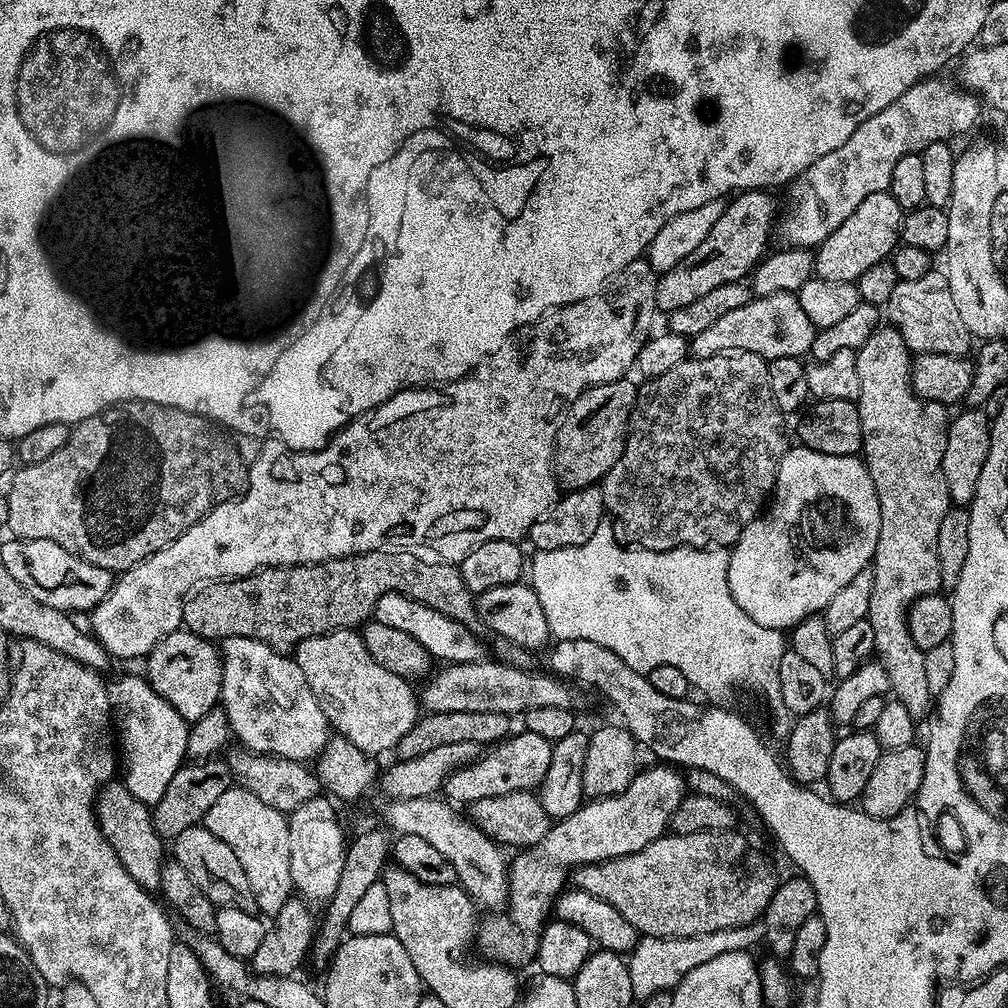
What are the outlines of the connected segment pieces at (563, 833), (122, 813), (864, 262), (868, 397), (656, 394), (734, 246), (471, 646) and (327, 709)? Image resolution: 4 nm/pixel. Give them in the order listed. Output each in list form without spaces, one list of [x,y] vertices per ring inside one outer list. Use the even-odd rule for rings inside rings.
[[[660,766],[664,768],[648,768],[637,771],[633,776],[630,786],[622,790],[616,796],[601,796],[592,798],[574,814],[570,814],[565,820],[557,820],[549,827],[546,838],[540,842],[515,853],[511,857],[508,870],[508,898],[506,901],[506,913],[508,920],[512,924],[507,924],[504,920],[496,920],[493,924],[488,924],[479,929],[478,944],[484,947],[484,956],[489,961],[495,961],[503,966],[510,964],[524,964],[535,957],[540,941],[540,932],[543,931],[550,913],[553,911],[556,898],[565,891],[564,879],[569,879],[570,870],[575,870],[582,864],[600,864],[604,860],[616,860],[619,856],[629,856],[642,846],[654,842],[658,837],[665,835],[669,831],[672,823],[674,810],[678,808],[681,800],[686,795],[686,780],[683,775],[679,776],[675,772],[677,769],[672,766]]]
[[[109,782],[97,791],[94,811],[106,842],[114,850],[130,878],[137,880],[145,890],[159,889],[160,869],[166,862],[165,841],[154,830],[149,805],[138,802],[138,798],[134,798],[134,794],[130,794],[130,790],[122,782]]]
[[[875,192],[866,198],[830,238],[818,245],[814,252],[814,272],[826,282],[855,282],[870,266],[889,259],[901,239],[902,209],[891,192]]]
[[[877,328],[856,352],[856,361],[860,383],[858,405],[864,439],[862,459],[874,482],[880,503],[880,533],[874,557],[874,594],[870,594],[867,619],[870,626],[874,626],[874,656],[886,670],[891,695],[902,702],[902,706],[906,706],[912,717],[920,722],[933,707],[934,693],[926,683],[925,652],[914,642],[914,638],[910,638],[908,607],[913,600],[939,593],[942,588],[938,570],[938,529],[942,527],[942,518],[952,504],[946,490],[946,478],[942,474],[942,454],[946,454],[950,412],[938,401],[923,400],[913,392],[913,357],[897,328]]]
[[[750,350],[719,352],[713,356],[684,359],[666,370],[664,374],[645,379],[643,383],[645,384],[639,385],[636,405],[632,407],[632,418],[628,422],[628,436],[624,440],[622,454],[602,481],[605,509],[621,529],[624,527],[636,539],[635,543],[639,547],[648,548],[652,552],[668,552],[671,548],[731,549],[744,527],[760,515],[766,501],[773,495],[780,459],[784,457],[790,444],[784,437],[785,413],[781,412],[774,402],[774,394],[770,390],[768,361]]]
[[[744,190],[733,195],[725,203],[722,218],[714,222],[705,240],[695,250],[690,250],[682,262],[659,273],[656,308],[662,310],[661,313],[667,314],[682,306],[690,306],[690,302],[698,302],[698,298],[710,294],[710,290],[718,286],[726,286],[726,282],[743,281],[763,261],[769,251],[768,235],[771,232],[773,235],[774,221],[778,216],[778,207],[768,196],[771,195],[764,190]]]
[[[387,592],[378,598],[374,620],[382,626],[390,626],[395,630],[408,634],[422,644],[430,656],[440,662],[469,664],[472,660],[481,659],[480,644],[475,640],[473,629],[444,616],[438,610],[426,606],[417,600],[411,600],[400,592]],[[440,659],[440,660],[439,660]]]
[[[339,628],[337,632],[327,632],[321,636],[306,638],[301,644],[296,645],[294,649],[294,659],[296,665],[302,670],[302,674],[306,674],[306,682],[310,686],[310,690],[314,694],[314,698],[318,702],[322,714],[327,718],[329,725],[331,725],[335,731],[337,728],[337,730],[340,731],[337,733],[339,733],[343,739],[354,742],[354,746],[358,746],[363,752],[377,754],[376,752],[384,752],[387,748],[389,748],[389,750],[395,749],[397,742],[402,738],[402,734],[406,734],[406,730],[410,730],[410,726],[414,726],[422,715],[422,708],[418,703],[417,689],[412,689],[411,686],[413,685],[409,683],[407,679],[400,677],[398,674],[391,673],[385,666],[379,665],[371,656],[370,650],[364,645],[364,640],[359,631],[350,628]]]

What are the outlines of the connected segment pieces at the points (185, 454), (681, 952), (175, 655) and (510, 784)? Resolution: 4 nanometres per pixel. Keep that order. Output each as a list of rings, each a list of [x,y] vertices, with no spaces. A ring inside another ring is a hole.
[[[125,400],[123,404],[114,404],[75,425],[69,431],[66,446],[62,446],[62,450],[55,452],[51,458],[15,469],[11,477],[12,485],[6,488],[9,502],[7,531],[17,540],[58,542],[58,546],[70,550],[75,556],[81,556],[86,562],[94,566],[111,568],[113,573],[119,574],[131,568],[133,564],[148,559],[152,553],[170,546],[170,542],[174,542],[186,530],[190,530],[190,526],[194,526],[194,522],[198,522],[206,514],[210,514],[210,510],[228,500],[237,499],[243,493],[248,482],[249,465],[246,460],[244,464],[244,456],[231,438],[233,439],[217,421],[207,416],[199,416],[197,412],[187,412],[181,408],[171,408],[145,400]]]
[[[761,918],[754,923],[742,927],[732,927],[730,930],[711,931],[687,937],[663,937],[643,935],[633,948],[627,961],[630,974],[633,997],[645,1000],[656,993],[675,989],[680,980],[687,974],[691,966],[701,965],[719,954],[747,951],[754,945],[763,943],[766,936],[766,924]]]
[[[177,630],[162,638],[146,657],[146,679],[178,714],[189,722],[202,719],[217,707],[222,686],[224,661],[219,647],[211,640],[204,640],[187,630]]]
[[[527,730],[518,732],[509,735],[507,740],[501,740],[499,744],[489,747],[477,760],[464,768],[451,772],[444,783],[443,795],[453,805],[467,806],[478,802],[478,798],[498,798],[498,794],[539,789],[542,778],[546,778],[546,770],[550,770],[553,741],[538,738],[538,734]]]

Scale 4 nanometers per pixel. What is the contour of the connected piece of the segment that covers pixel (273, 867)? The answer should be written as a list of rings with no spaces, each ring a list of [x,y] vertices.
[[[233,786],[222,794],[222,798],[218,798],[218,802],[214,802],[214,806],[210,806],[202,821],[210,834],[222,838],[222,842],[226,842],[226,846],[238,854],[238,862],[242,862],[242,870],[246,870],[251,899],[256,899],[257,906],[261,908],[259,911],[268,918],[274,918],[294,892],[288,819],[285,813],[274,810],[274,806],[266,806],[262,798],[242,787]]]

